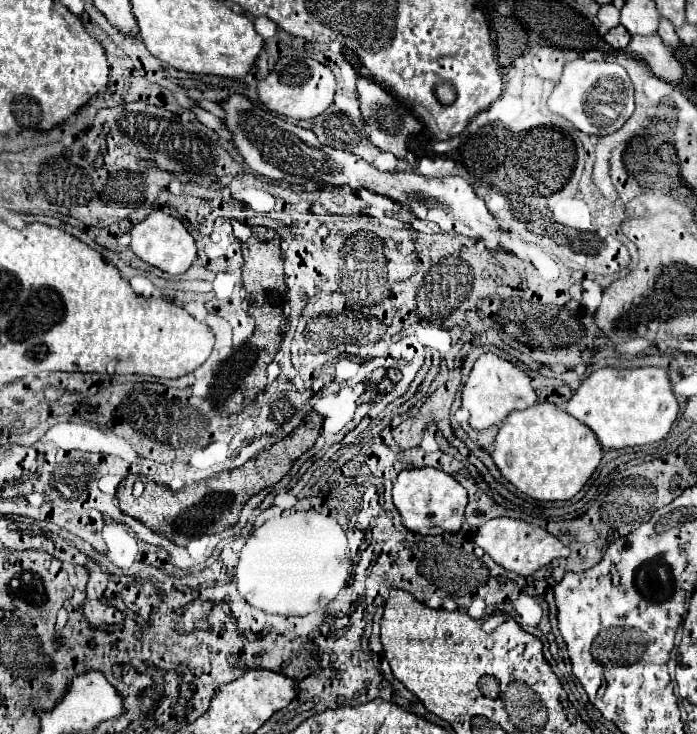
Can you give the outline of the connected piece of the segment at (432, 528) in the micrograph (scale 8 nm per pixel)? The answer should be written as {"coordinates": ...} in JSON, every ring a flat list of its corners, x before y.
{"coordinates":[[435,467,405,469,397,475,393,485,393,503,401,513,403,525,421,535,439,535,439,533,457,533,465,519,467,493,463,485,449,473]]}

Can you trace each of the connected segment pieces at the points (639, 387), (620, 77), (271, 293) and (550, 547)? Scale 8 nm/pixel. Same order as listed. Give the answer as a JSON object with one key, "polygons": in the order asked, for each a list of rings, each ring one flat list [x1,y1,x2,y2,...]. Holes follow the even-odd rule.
{"polygons":[[[601,367,579,385,565,411,593,429,603,449,625,449,661,441,677,419,679,403,669,381,669,371,663,367]],[[578,57,571,61,569,65,565,65,563,69,563,77,557,83,557,89,553,89,551,97,549,97,549,109,561,117,565,117,567,121,571,121,579,131,587,133,587,135,609,135,617,131,617,121,613,121,613,107,615,103,621,105,629,105,623,117,631,117,635,103,633,103,633,83,629,79,629,73,617,65,617,63,589,63,583,57],[619,89,621,101,619,97,615,99,615,93]],[[251,227,251,237,243,243,243,287,247,291,249,297,249,315,255,319,255,331,253,335,247,339,249,343,253,343,259,349,259,359,253,365,251,373,245,377,243,385,231,395,233,403,247,405,247,401,255,399,263,389,265,389,265,381,257,379,257,373,265,373,267,365,273,361,283,333,287,331,287,317,283,313,283,305,285,305,285,273,283,273,283,253,279,249,281,237,277,231,269,229,269,227]],[[497,517,497,519,491,519,485,525,481,525,477,529,475,543,479,547,483,547,495,559,495,563,499,563,507,571,513,571,523,577,529,577,543,565,549,565,551,561,569,555,569,547,563,545,549,531,545,531,537,525,531,525,531,523,519,521,519,519,511,519,511,517]]]}

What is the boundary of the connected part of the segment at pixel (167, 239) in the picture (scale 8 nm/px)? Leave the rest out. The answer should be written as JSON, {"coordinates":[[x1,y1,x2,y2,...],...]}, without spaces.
{"coordinates":[[155,209,145,221,137,223,131,229,131,249,141,261,145,261,165,273,171,273,171,275,185,273,197,257,197,247,195,247,191,233,187,231,187,227,173,215,163,213,161,209]]}

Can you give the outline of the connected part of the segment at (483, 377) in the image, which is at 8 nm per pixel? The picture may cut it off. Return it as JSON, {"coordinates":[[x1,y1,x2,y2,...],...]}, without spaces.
{"coordinates":[[485,353,475,361,473,371,463,387,463,407,471,413,469,423,473,429,487,429,493,425,501,425,511,411,527,409,535,401,537,395,535,389,531,387,531,377,511,361,497,357,495,353]]}

